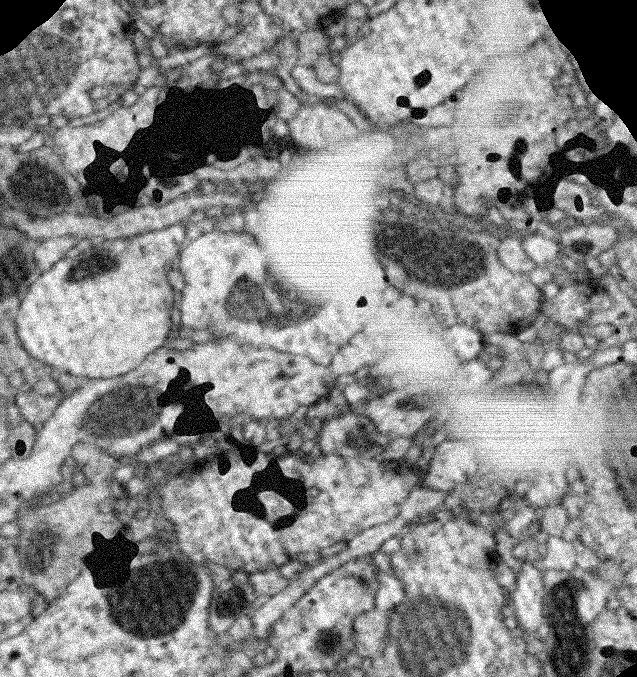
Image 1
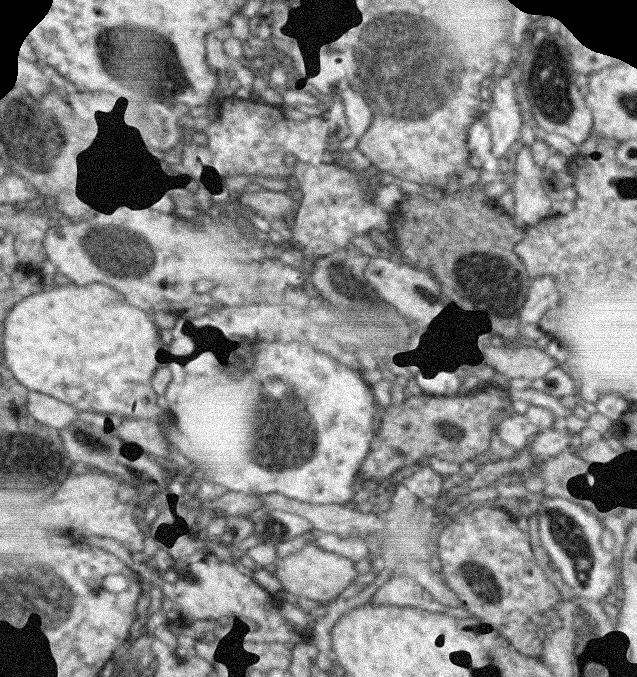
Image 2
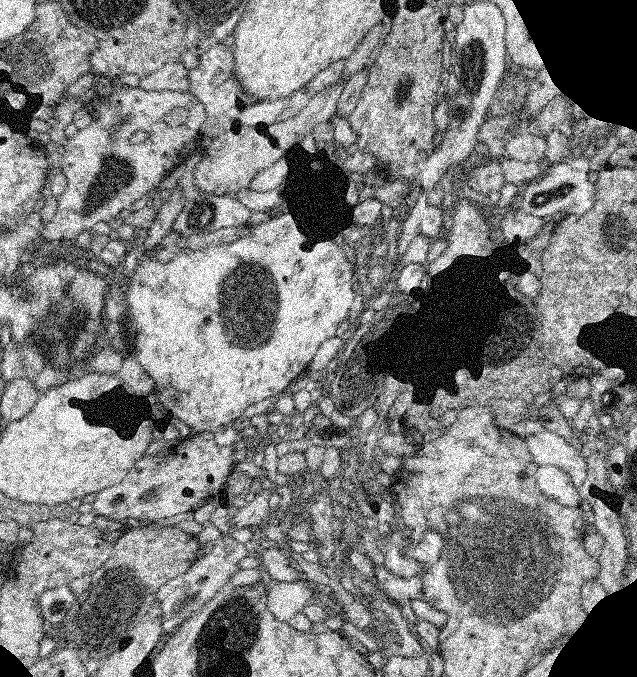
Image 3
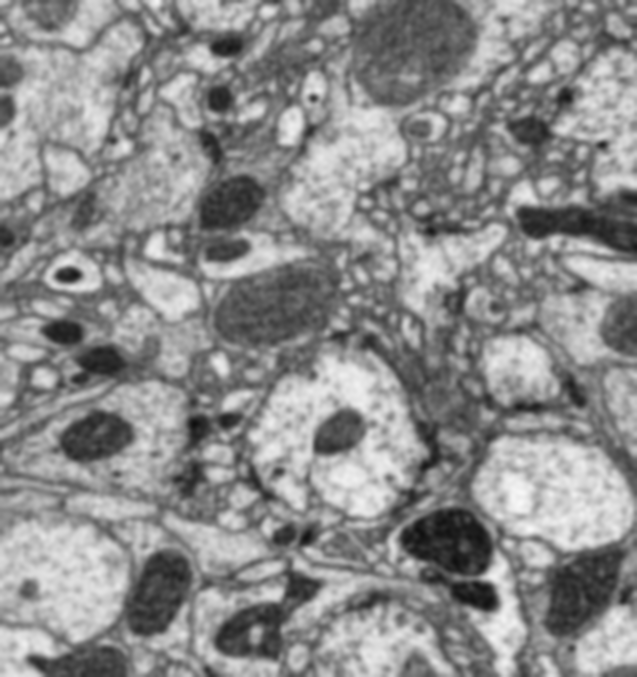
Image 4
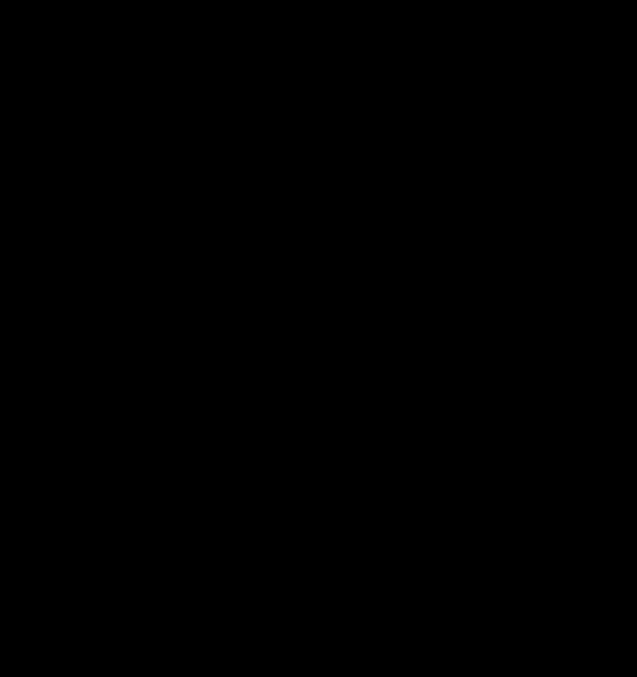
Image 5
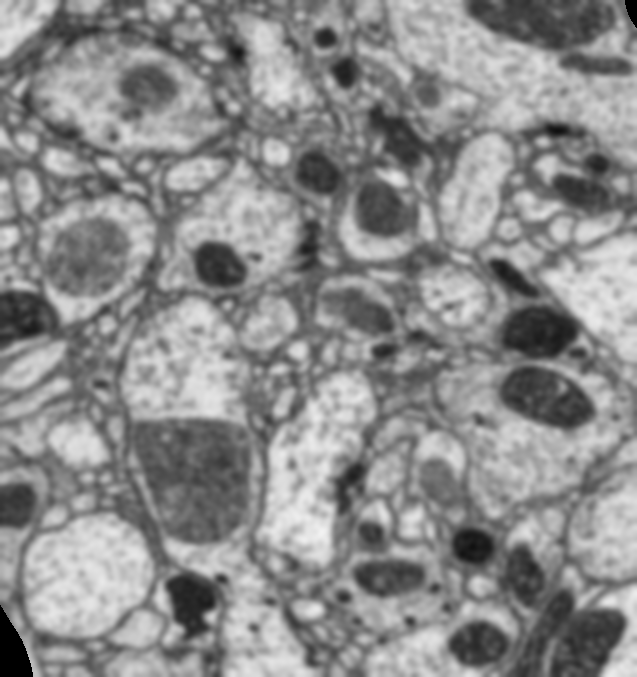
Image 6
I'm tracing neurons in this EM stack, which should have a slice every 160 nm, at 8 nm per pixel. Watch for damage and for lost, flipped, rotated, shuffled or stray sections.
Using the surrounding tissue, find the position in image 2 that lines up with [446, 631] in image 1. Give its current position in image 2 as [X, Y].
[437, 64]

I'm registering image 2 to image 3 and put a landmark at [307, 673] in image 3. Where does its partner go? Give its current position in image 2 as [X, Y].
[182, 0]

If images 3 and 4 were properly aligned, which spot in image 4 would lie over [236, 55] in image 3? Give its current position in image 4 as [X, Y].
[118, 608]

